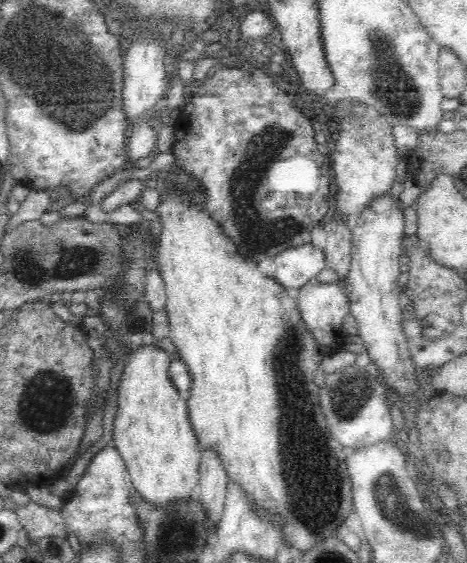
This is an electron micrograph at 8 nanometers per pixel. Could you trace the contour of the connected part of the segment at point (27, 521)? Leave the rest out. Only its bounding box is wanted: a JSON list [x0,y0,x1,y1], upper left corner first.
[16,501,69,543]

